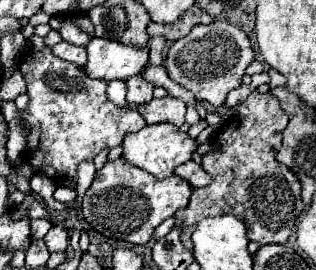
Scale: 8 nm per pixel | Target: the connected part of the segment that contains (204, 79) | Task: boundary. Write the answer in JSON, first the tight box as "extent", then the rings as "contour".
{"extent":[165,20,255,106],"contour":[[[215,20],[209,26],[195,26],[191,34],[173,42],[167,52],[165,68],[167,74],[185,86],[197,100],[205,100],[211,106],[223,106],[231,90],[241,86],[245,68],[255,60],[255,50],[247,32],[239,26],[229,24],[227,20]]]}

